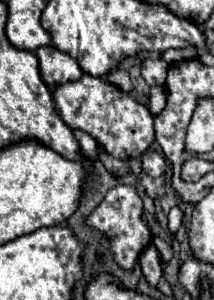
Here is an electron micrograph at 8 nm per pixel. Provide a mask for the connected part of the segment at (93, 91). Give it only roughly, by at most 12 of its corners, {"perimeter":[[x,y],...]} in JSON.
{"perimeter":[[104,78],[52,88],[70,128],[114,158],[140,158],[154,118]]}

